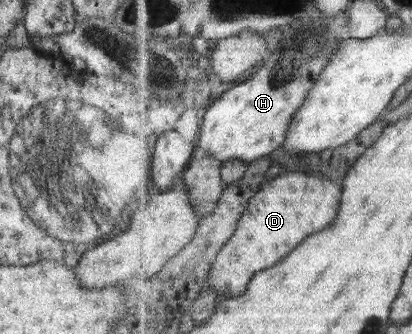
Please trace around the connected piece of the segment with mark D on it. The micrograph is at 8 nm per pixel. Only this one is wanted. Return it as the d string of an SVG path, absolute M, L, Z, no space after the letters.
M293 172L293 174L282 175L281 178L276 178L267 180L264 183L264 187L262 191L250 200L251 208L249 208L249 212L245 214L243 220L240 222L239 230L236 232L236 235L229 241L229 244L226 244L223 247L223 250L220 251L218 259L214 264L215 268L211 270L208 282L209 287L213 286L217 293L221 296L221 299L227 298L237 298L238 296L243 296L250 289L252 280L255 278L255 275L258 272L266 271L268 268L274 267L276 264L281 263L281 260L285 260L287 256L289 256L299 245L303 244L310 236L317 234L317 232L321 232L321 230L325 230L325 228L329 228L335 220L339 218L339 214L342 212L342 206L344 205L344 185L332 178L326 177L323 175L323 172L314 172L311 174L305 174L305 172Z

